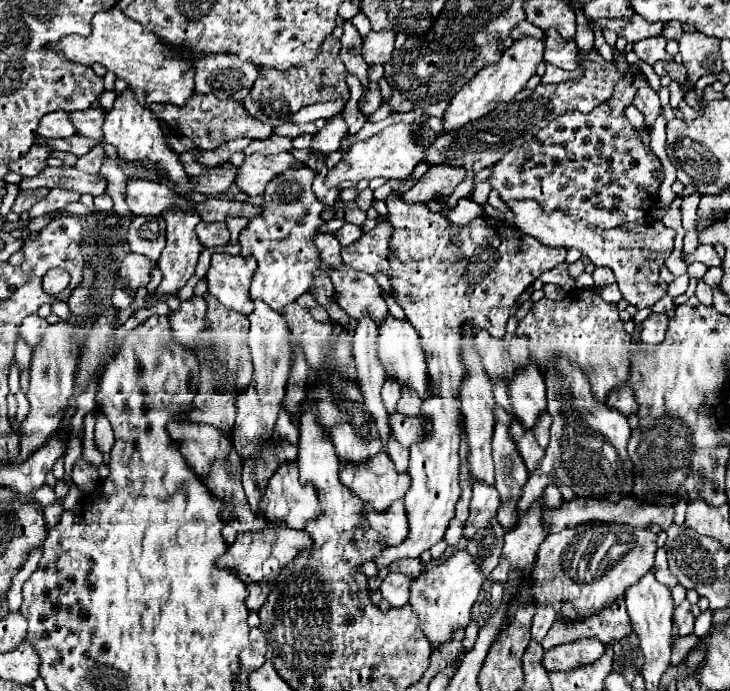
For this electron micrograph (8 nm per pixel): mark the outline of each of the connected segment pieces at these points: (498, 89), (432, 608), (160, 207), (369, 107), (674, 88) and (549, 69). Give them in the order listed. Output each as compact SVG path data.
M522 38L516 40L512 48L508 48L504 52L504 56L500 58L498 64L494 66L486 66L484 70L480 70L448 104L442 122L444 122L444 132L452 132L456 128L462 128L464 124L470 124L472 120L478 120L482 116L486 116L488 112L492 112L498 102L502 100L512 100L530 80L532 74L536 74L536 66L542 60L542 52L544 52L544 40L534 40L534 38Z
M466 550L452 554L442 564L420 572L420 576L412 580L408 604L416 612L420 626L424 628L424 634L428 636L432 648L438 648L450 642L452 632L456 628L466 628L470 624L470 610L480 594L482 582L484 582L484 576Z
M130 180L126 200L134 216L160 216L172 206L188 204L184 196L172 192L166 184L150 180Z
M370 84L370 90L368 90L368 94L364 96L364 100L360 102L360 108L362 108L362 112L366 114L366 116L370 116L370 114L374 114L376 110L378 110L378 106L380 106L380 102L382 102L382 96L380 96L380 88L378 88L378 84Z
M674 80L670 82L670 108L674 110L674 114L678 114L678 104L684 100L684 92L682 92L682 86Z
M548 64L546 66L546 74L542 76L542 84L548 84L548 82L564 82L564 80L570 80L570 78L580 78L584 72L582 64L574 70L574 72L566 72L566 70L556 70L556 66Z

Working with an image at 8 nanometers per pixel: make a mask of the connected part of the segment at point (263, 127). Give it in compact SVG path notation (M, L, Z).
M194 94L186 106L174 106L174 104L162 104L160 106L160 114L158 114L158 106L150 106L156 116L160 116L176 134L188 136L190 140L194 140L194 144L202 150L214 150L216 146L220 146L226 140L234 140L240 136L252 138L252 140L266 140L272 134L272 126L252 118L242 104L238 104L236 100L218 100L216 96L204 96L204 94Z

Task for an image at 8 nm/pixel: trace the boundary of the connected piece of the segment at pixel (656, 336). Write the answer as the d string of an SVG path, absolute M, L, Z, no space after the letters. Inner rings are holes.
M650 314L640 324L640 338L646 344L658 344L664 340L666 328L668 328L668 316L666 314Z

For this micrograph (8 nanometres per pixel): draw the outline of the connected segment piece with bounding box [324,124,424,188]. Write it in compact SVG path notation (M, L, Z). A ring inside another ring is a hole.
M390 124L372 138L364 142L356 142L348 154L342 156L342 160L326 174L324 184L328 188L340 188L342 182L358 184L360 180L372 180L372 178L386 178L386 180L406 180L414 166L424 160L424 148L412 140L412 128L414 124Z

